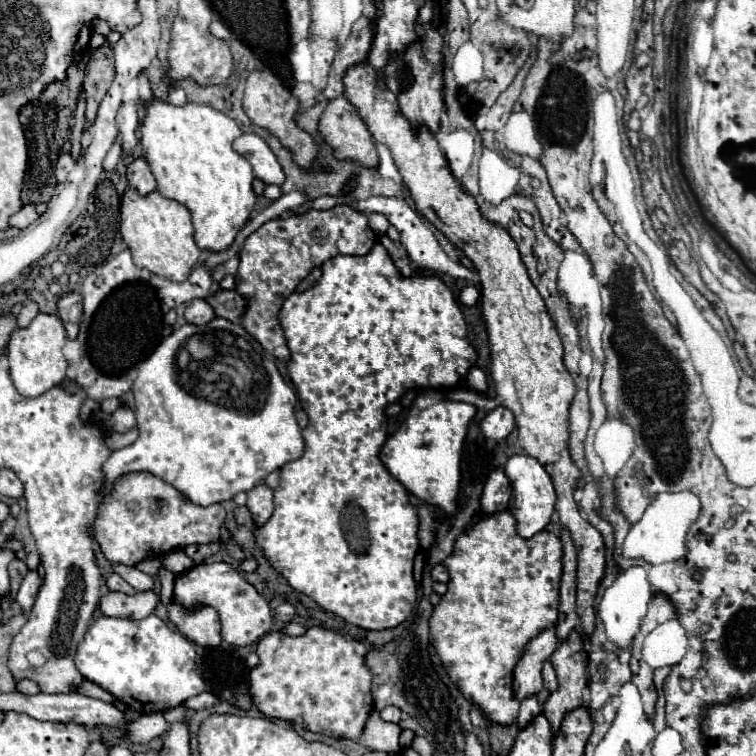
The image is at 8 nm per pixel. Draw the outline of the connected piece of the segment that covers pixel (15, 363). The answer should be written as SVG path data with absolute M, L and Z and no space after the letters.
M38 313L26 329L16 329L8 343L8 363L10 363L10 377L16 391L24 397L38 397L52 387L60 385L66 377L68 361L62 353L66 343L66 331L62 321L56 315Z

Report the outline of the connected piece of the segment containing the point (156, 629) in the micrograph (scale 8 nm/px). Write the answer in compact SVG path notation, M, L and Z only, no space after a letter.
M158 615L146 619L98 617L90 623L76 653L78 671L92 683L112 693L138 713L166 711L204 691L204 681L194 669L194 645L172 631Z

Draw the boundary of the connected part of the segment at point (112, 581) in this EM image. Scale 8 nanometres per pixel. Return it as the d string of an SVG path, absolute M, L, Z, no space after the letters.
M110 573L110 575L104 579L104 583L106 583L106 587L112 589L112 591L122 591L122 593L128 593L128 595L136 593L118 573Z

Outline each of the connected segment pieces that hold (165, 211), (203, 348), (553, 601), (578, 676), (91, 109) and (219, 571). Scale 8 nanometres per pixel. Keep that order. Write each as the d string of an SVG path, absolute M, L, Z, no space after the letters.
M130 187L124 193L120 207L120 233L132 251L134 265L142 269L146 267L154 275L170 281L186 281L190 271L198 265L200 247L194 241L190 211L184 205L162 197L158 191L144 197Z
M216 317L206 325L182 325L154 349L150 359L138 365L132 393L136 399L138 439L114 451L102 465L104 485L100 491L110 489L118 475L148 471L174 485L192 503L206 507L232 499L240 491L250 491L266 475L303 455L302 429L295 417L296 392L278 373L274 355L264 351L240 323Z
M510 511L488 515L478 519L468 531L464 531L456 543L452 555L444 559L450 573L448 591L428 619L430 643L438 647L442 665L446 667L454 685L468 701L480 705L484 715L500 725L512 725L518 717L518 701L512 695L512 671L524 647L542 631L552 627L558 619L558 585L562 577L562 541L550 531L544 530L534 537L524 539L516 533L516 519Z
M572 631L568 639L552 653L550 661L554 663L558 675L558 689L544 701L542 715L548 719L552 733L556 735L564 715L582 705L582 693L588 685L582 635L578 631Z
M110 47L94 49L90 55L90 61L86 65L86 77L84 77L84 95L86 95L86 127L92 125L96 119L98 103L106 95L110 83L114 81L114 59Z
M200 563L192 569L176 575L174 581L174 603L184 609L212 607L220 615L222 641L234 647L246 647L262 639L272 625L272 611L262 595L228 563Z

